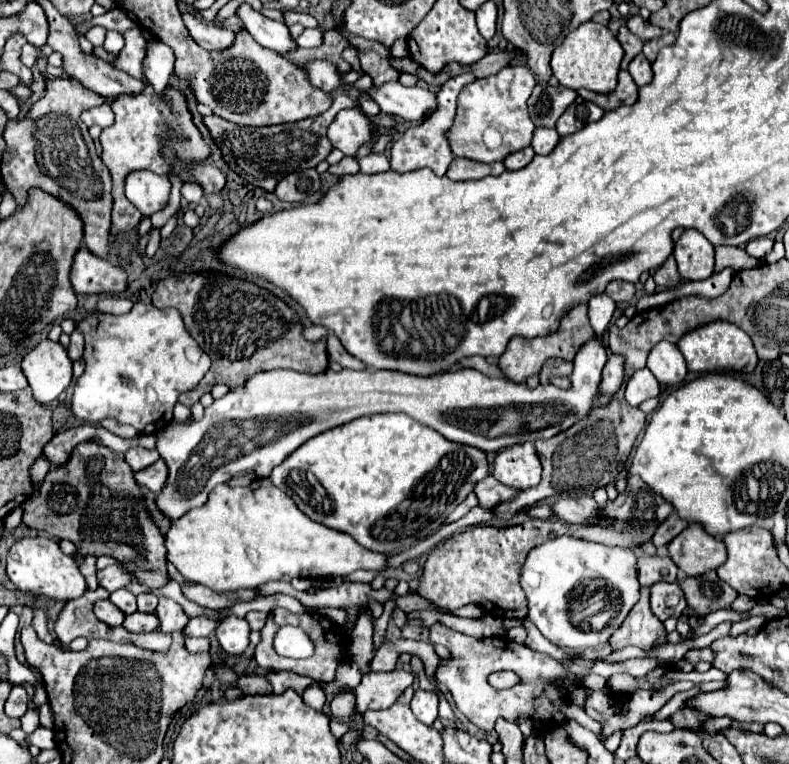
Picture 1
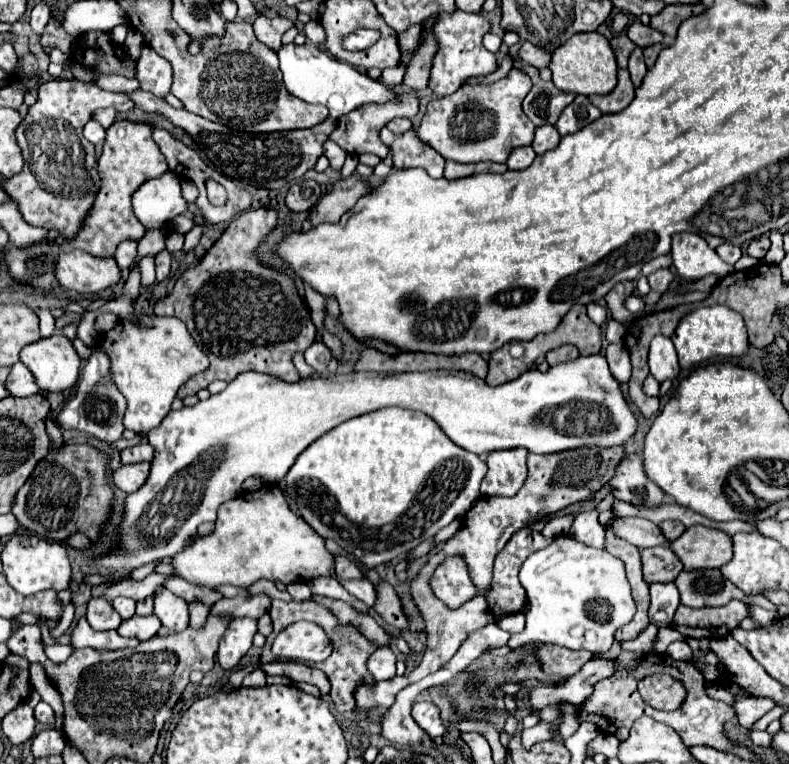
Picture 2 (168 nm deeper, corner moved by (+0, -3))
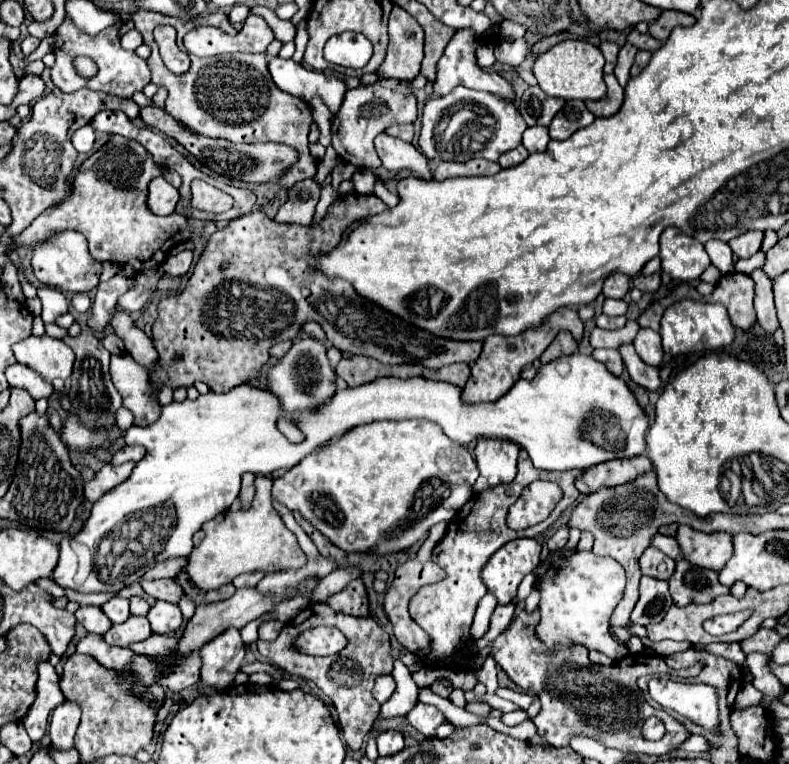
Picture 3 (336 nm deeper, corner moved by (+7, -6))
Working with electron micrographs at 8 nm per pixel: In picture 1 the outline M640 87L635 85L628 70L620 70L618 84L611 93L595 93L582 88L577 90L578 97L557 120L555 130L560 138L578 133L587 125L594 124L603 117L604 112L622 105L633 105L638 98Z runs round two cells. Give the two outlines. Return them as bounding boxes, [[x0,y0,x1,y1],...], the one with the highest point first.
[[577,70,640,112],[555,97,604,138]]

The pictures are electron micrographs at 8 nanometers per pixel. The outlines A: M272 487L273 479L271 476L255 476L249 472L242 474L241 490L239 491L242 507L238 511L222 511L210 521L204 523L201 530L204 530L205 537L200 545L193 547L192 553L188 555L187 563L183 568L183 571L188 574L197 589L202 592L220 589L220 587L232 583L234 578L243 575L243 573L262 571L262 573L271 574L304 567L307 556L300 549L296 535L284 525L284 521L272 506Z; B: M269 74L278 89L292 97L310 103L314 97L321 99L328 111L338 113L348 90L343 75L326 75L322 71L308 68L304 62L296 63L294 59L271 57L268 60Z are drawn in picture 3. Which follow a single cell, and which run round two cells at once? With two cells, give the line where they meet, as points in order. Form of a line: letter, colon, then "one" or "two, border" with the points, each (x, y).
A: two, border (256, 476), (251, 502), (247, 508), (240, 508)
B: one

